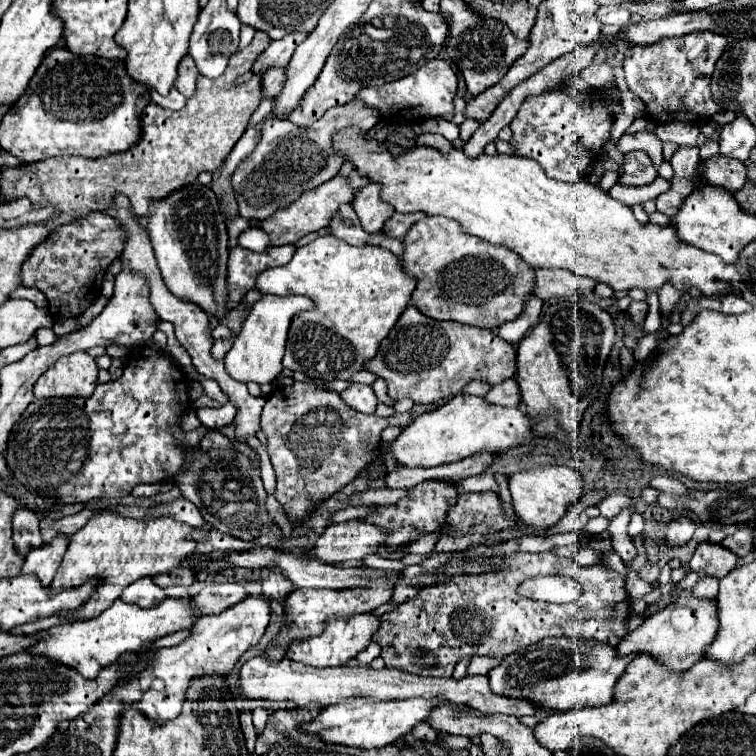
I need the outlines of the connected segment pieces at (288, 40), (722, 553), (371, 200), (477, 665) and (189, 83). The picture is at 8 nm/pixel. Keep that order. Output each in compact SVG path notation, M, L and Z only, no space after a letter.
M287 34L277 42L271 42L255 60L253 64L253 74L263 74L265 70L277 66L277 68L285 68L295 52L295 48L307 38L307 34Z
M701 542L689 562L689 568L699 576L723 578L737 566L737 556L723 548L721 544Z
M379 184L363 186L363 188L355 190L355 196L351 200L351 206L357 212L363 230L369 234L381 232L385 220L389 220L395 214L393 206L389 206L381 200L379 190L381 190Z
M471 658L469 662L469 668L467 668L467 674L469 676L477 676L477 674L487 674L495 664L499 664L501 660L499 658Z
M185 56L177 68L179 68L179 70L177 70L175 88L177 88L185 98L191 98L193 92L195 92L195 80L197 80L197 76L199 76L199 72L197 72L197 68L195 68L191 56Z

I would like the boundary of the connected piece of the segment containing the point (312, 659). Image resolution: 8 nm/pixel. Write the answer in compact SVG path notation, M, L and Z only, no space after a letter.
M359 614L353 618L331 620L321 636L313 636L303 642L293 642L287 650L287 658L299 664L305 664L305 666L313 666L313 668L345 666L351 658L355 658L361 652L361 648L369 646L377 628L379 628L379 618L375 618L373 614Z

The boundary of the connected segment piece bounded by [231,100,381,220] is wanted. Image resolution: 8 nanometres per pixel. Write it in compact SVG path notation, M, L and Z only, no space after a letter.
M351 100L349 104L327 110L321 120L307 128L299 128L287 120L267 120L261 128L261 138L255 150L235 168L231 178L239 216L265 220L279 208L295 202L303 192L313 190L337 176L343 160L335 156L331 136L345 126L359 126L367 132L379 122L379 118L377 110L361 104L361 100Z

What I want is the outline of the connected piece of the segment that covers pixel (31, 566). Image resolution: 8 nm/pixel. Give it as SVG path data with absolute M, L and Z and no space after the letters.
M57 536L51 544L43 546L43 548L37 548L35 552L29 552L25 556L25 564L23 564L23 574L35 574L41 584L49 586L61 560L63 560L63 554L67 550L67 538L65 536Z

